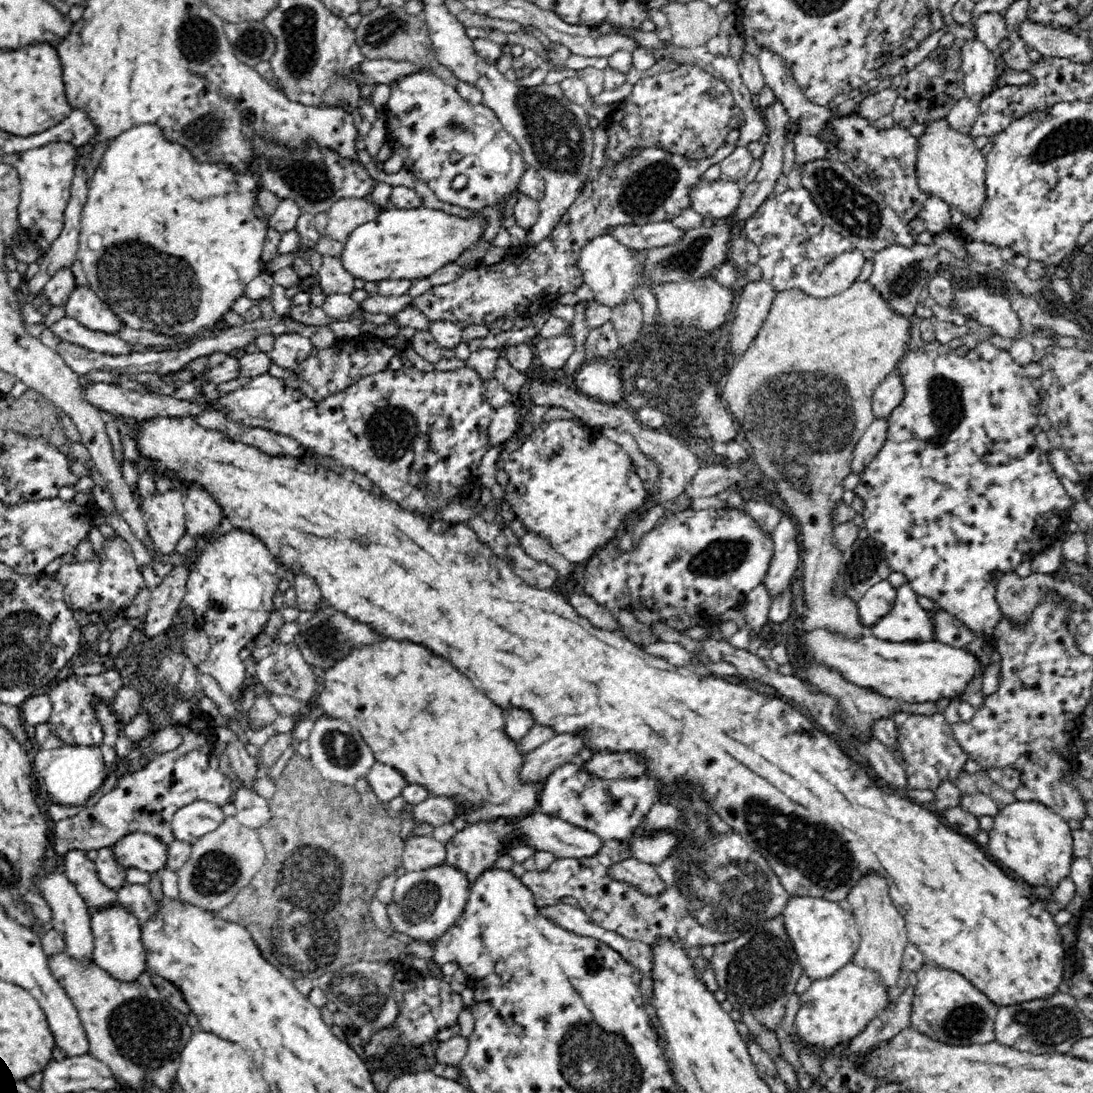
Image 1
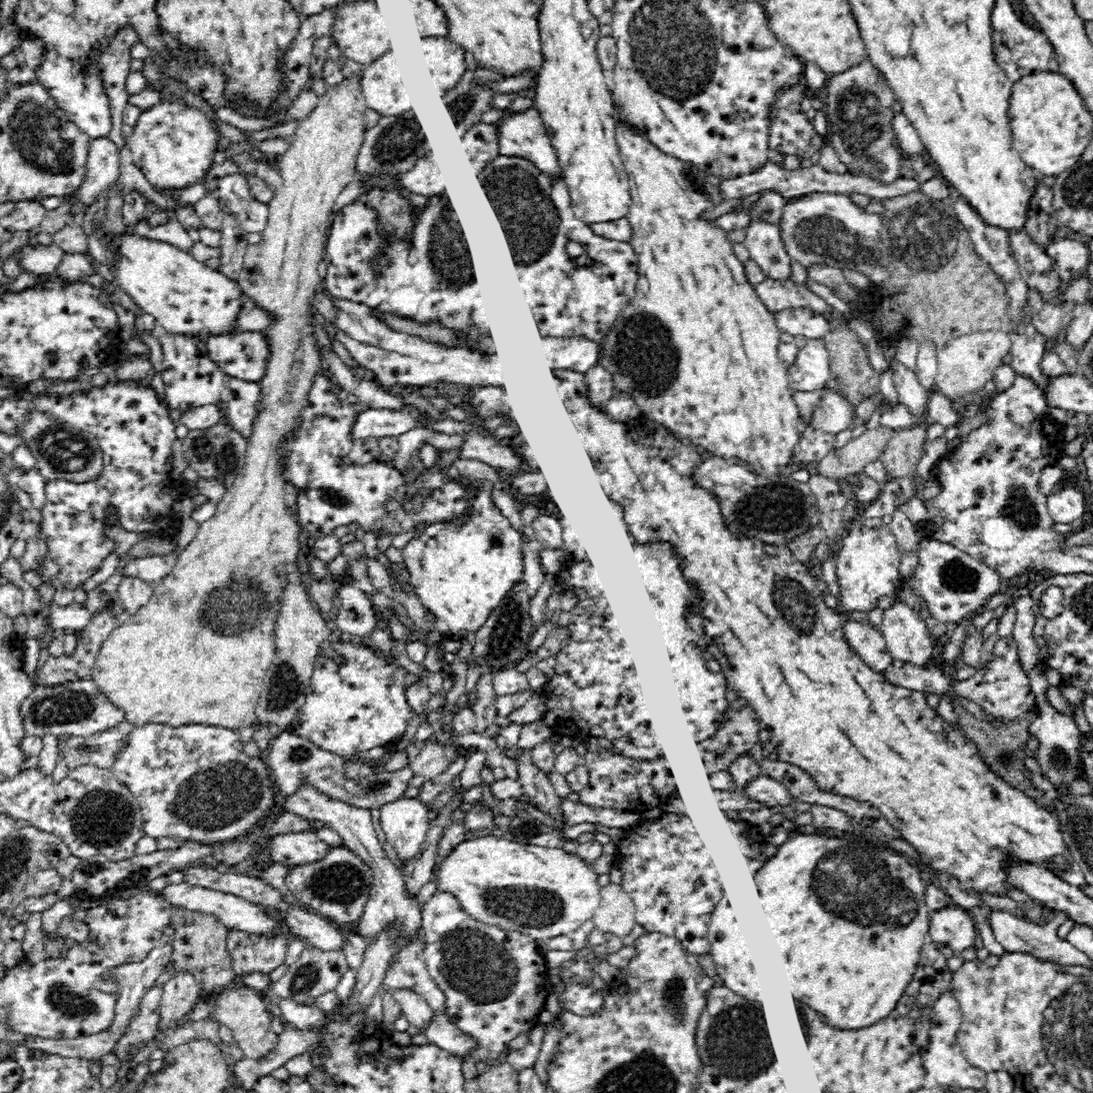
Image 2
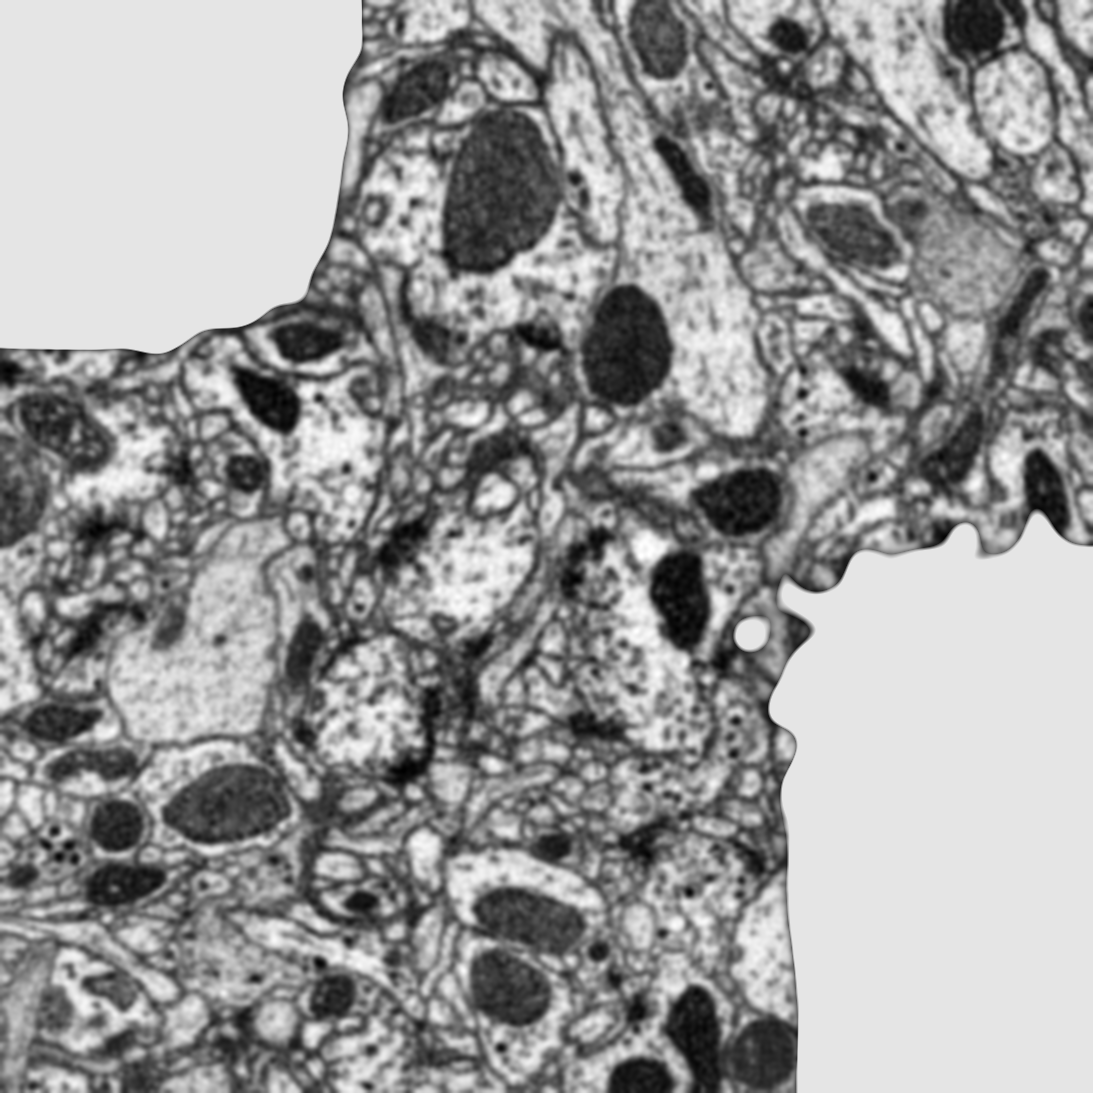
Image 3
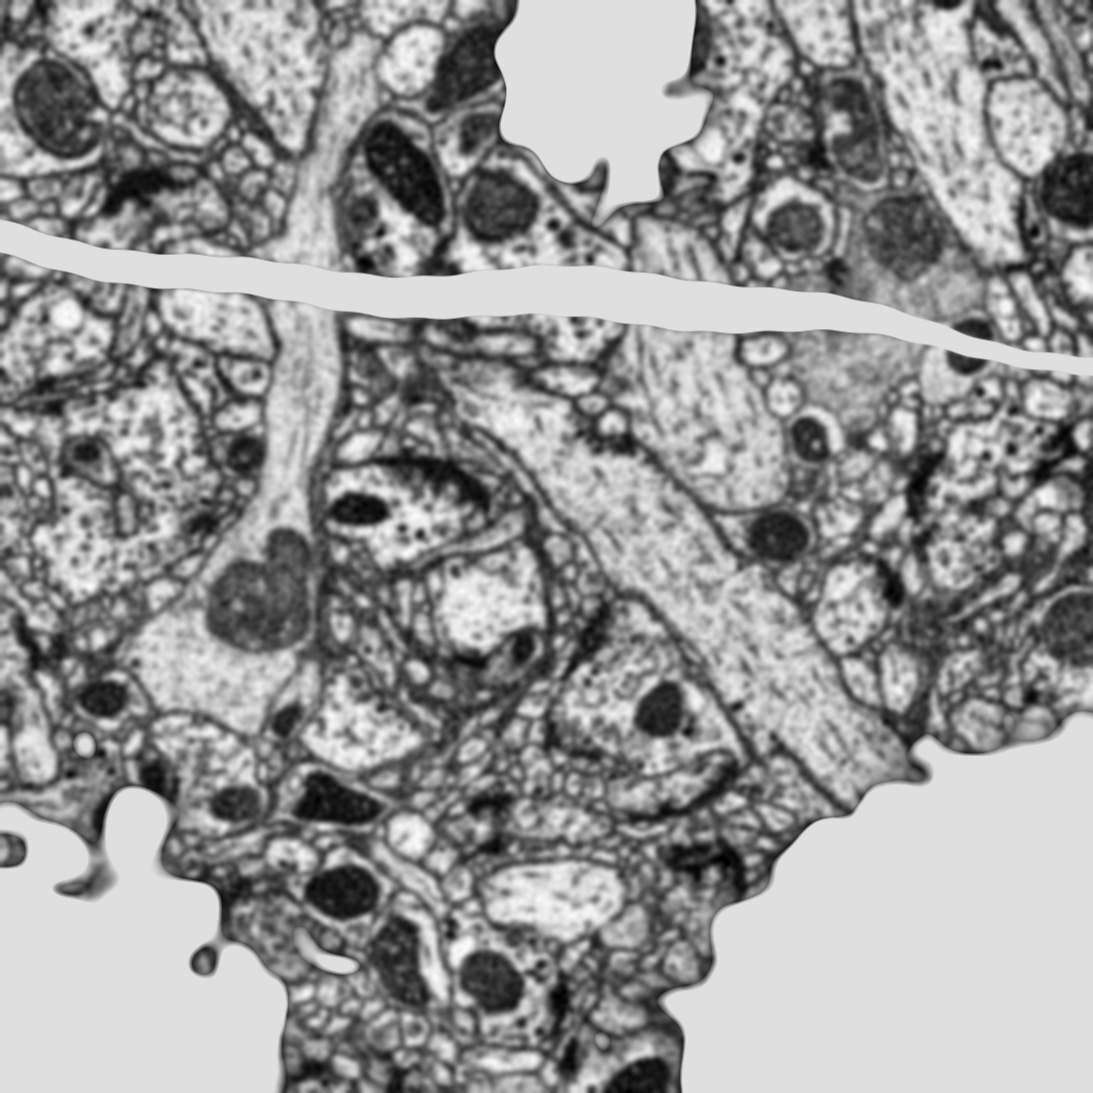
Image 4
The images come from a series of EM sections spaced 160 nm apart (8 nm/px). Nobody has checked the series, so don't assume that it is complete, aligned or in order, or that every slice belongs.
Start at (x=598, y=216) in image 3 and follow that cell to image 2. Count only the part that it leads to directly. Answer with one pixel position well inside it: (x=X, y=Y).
(x=572, y=98)

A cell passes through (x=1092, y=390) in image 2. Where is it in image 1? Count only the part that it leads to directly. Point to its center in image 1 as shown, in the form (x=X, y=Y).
(x=137, y=850)

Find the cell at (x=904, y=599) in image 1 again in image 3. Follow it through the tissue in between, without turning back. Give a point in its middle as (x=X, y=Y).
(x=308, y=342)

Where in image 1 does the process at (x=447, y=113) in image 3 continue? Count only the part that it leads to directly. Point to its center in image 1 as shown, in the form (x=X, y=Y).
(x=717, y=892)

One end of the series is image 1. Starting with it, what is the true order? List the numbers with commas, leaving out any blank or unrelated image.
1, 4, 2, 3

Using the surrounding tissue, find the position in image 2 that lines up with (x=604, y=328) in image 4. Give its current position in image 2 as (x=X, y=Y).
(x=623, y=297)

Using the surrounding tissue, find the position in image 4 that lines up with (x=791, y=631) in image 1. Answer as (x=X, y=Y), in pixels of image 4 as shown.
(x=339, y=408)

